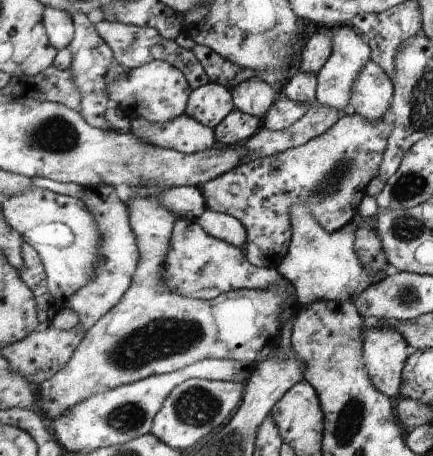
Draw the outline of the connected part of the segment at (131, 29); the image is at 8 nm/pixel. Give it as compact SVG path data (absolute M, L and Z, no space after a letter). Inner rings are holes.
M106 18L95 25L98 34L104 38L104 42L114 51L116 62L122 64L122 66L128 69L135 69L153 60L162 59L182 70L193 89L200 88L203 84L209 82L207 73L200 60L198 60L196 53L193 50L182 48L174 39L162 38L162 34L156 28L128 25Z

